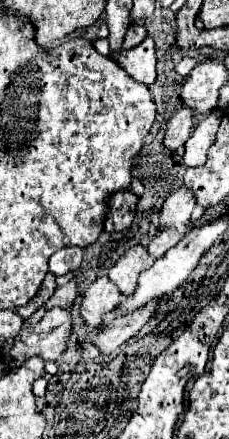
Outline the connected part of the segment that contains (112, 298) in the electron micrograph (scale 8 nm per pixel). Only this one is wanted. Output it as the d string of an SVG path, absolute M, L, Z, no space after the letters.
M100 277L96 279L84 293L82 299L82 317L90 327L100 327L102 325L102 317L110 311L114 311L120 301L122 301L122 293L120 289L108 279L108 277Z

